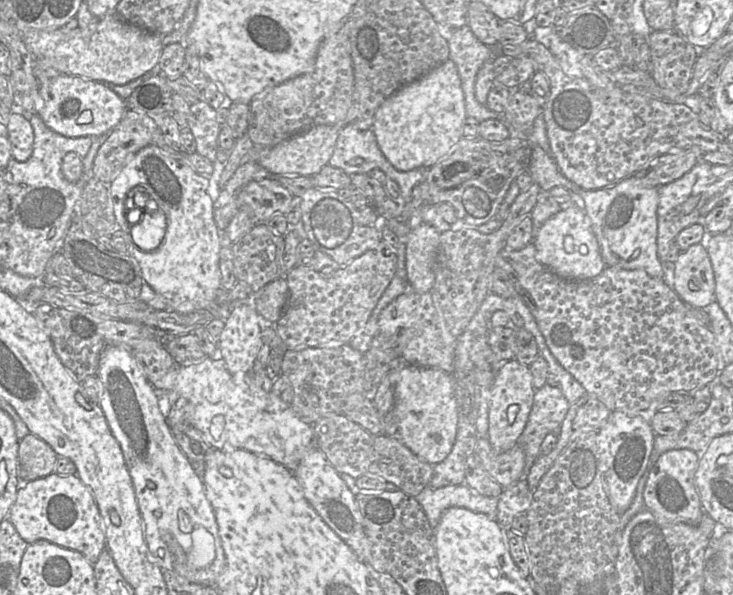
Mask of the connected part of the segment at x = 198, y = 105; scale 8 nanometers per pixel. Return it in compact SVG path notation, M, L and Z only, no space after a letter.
M204 99L191 104L187 126L196 140L197 153L214 163L221 128L217 122L216 110Z

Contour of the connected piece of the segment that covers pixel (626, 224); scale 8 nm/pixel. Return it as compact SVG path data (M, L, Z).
M631 176L608 188L579 189L572 194L578 194L580 198L580 203L590 220L606 266L631 270L643 269L650 276L664 280L663 266L657 255L658 187L644 186L635 176Z

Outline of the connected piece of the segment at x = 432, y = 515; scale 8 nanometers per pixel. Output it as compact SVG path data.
M445 485L440 488L425 487L416 497L434 529L442 514L452 507L464 507L484 513L496 521L498 497L486 497L474 492L467 485Z

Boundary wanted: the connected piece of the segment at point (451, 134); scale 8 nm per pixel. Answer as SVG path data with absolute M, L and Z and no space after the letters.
M448 59L419 79L401 87L377 109L372 130L386 159L399 171L430 168L446 157L463 137L467 118L461 79L455 63Z

